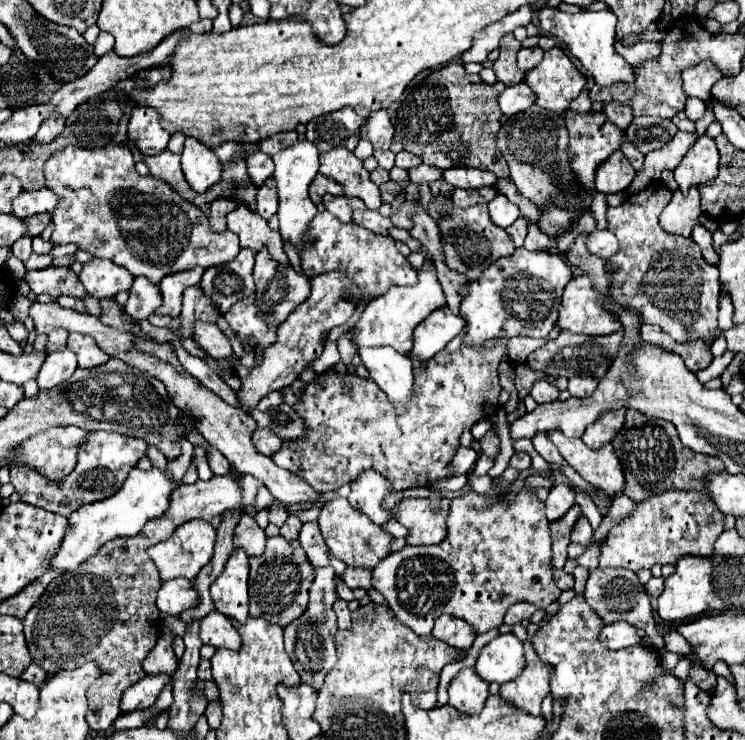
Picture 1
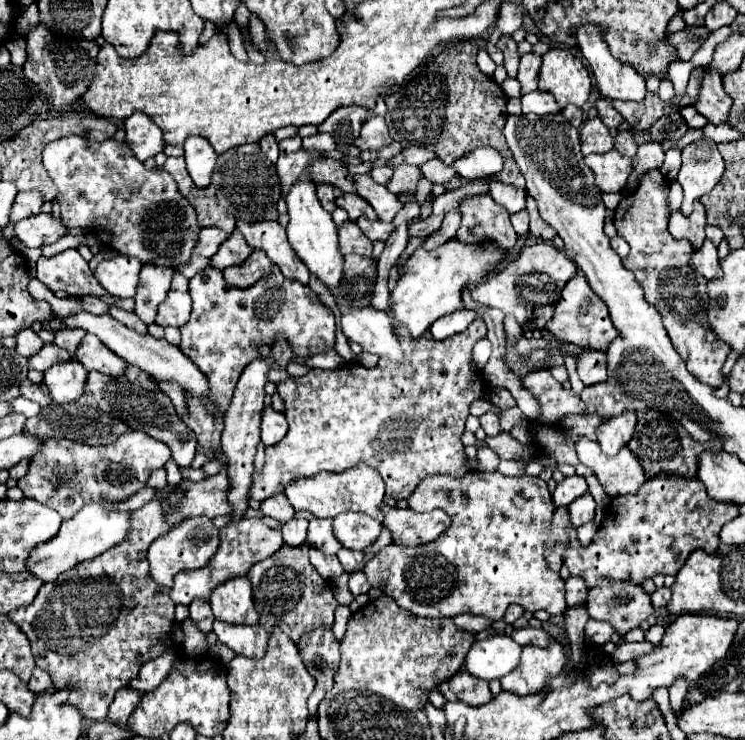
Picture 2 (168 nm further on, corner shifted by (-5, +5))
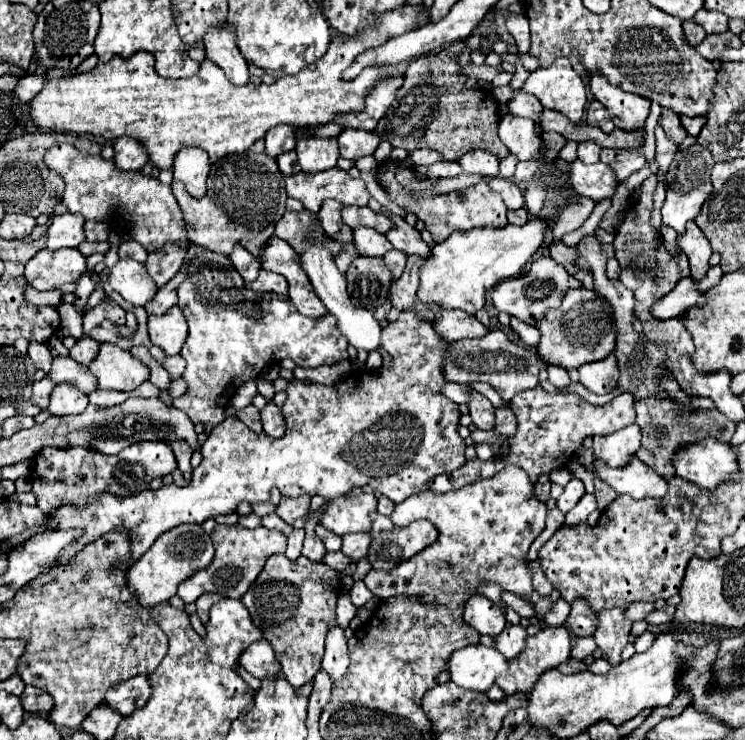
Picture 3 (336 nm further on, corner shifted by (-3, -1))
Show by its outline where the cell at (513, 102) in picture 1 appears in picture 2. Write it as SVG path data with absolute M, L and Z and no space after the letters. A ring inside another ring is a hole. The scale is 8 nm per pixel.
M529 91L521 95L521 109L523 113L535 113L535 115L547 115L547 113L557 113L561 111L559 105L555 103L551 93L543 91Z

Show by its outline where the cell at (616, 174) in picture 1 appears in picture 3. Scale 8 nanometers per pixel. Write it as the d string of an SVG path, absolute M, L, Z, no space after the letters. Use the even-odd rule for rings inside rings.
M575 159L571 163L569 183L575 193L579 191L579 195L589 197L595 203L599 203L601 199L613 197L617 185L619 185L609 165L605 165L601 161L595 165L585 165L579 159Z

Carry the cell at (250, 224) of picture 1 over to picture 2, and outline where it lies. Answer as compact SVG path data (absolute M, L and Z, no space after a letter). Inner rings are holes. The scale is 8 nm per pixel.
M237 219L237 229L243 233L245 241L253 249L263 249L267 257L279 265L281 273L289 279L297 279L301 283L309 283L309 269L297 261L297 253L289 249L289 241L285 229L279 221L243 221Z

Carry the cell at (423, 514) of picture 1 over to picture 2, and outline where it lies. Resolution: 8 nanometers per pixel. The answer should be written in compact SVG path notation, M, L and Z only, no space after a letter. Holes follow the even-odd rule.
M381 505L381 511L385 513L383 525L391 531L393 543L407 547L431 543L451 525L451 519L443 509L417 513L411 509Z

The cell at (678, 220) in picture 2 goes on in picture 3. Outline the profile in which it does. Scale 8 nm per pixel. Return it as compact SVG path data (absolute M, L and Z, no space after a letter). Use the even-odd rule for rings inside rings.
M687 223L687 231L685 231L685 235L679 235L677 243L679 243L681 251L689 257L691 277L701 281L709 269L709 257L713 253L707 237L703 235L703 231L699 231L699 227L695 223Z

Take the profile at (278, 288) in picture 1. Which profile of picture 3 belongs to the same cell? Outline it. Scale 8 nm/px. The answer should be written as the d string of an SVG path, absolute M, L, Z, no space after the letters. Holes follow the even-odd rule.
M207 251L207 253L193 257L187 263L187 279L177 287L177 295L179 295L177 305L181 307L183 315L187 319L187 325L189 325L189 337L180 352L181 357L187 361L187 369L182 377L189 383L189 389L183 397L171 401L175 408L185 411L193 423L207 423L205 433L209 433L217 423L221 423L225 419L223 413L225 413L233 393L237 391L237 387L241 387L247 379L259 377L263 373L263 369L271 367L273 363L279 363L283 359L293 359L295 365L299 365L299 367L315 369L319 365L333 365L337 361L349 359L349 355L347 355L349 343L341 335L341 331L337 327L337 319L331 313L327 313L327 317L323 317L319 321L311 321L311 319L305 319L303 315L299 315L287 297L279 297L275 293L255 297L255 293L249 289L241 291L243 293L241 299L235 295L235 299L237 299L235 307L219 303L217 301L219 293L215 293L215 291L219 291L221 287L219 285L215 287L217 281L213 279L215 271L211 267L215 267L215 269L225 267L221 253Z

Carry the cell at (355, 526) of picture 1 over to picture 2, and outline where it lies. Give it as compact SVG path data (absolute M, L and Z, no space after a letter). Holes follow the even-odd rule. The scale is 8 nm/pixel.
M339 513L333 519L333 535L345 549L367 551L381 533L381 523L365 513Z

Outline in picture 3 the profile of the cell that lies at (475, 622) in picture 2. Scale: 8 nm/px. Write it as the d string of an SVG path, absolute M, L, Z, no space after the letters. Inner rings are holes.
M475 595L467 601L463 619L471 627L475 627L481 635L491 635L491 637L499 635L507 625L503 609L483 595Z

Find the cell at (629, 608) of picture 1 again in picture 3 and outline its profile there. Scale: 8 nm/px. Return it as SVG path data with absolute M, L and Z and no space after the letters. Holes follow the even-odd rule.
M623 609L599 611L599 627L593 635L597 647L605 653L607 661L615 667L621 663L621 651L627 645L627 637L631 631L631 621L625 619Z

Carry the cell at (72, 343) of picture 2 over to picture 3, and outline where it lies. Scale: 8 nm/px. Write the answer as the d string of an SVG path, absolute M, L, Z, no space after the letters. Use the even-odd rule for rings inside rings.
M83 337L81 341L77 341L71 349L71 359L75 359L77 363L81 365L91 365L93 359L97 357L99 353L99 343L95 339L89 339L89 337Z

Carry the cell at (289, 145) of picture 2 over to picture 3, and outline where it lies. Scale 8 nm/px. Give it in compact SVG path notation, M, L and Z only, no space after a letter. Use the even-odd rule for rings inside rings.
M289 151L285 153L283 157L277 157L277 163L279 163L279 169L283 175L295 175L299 171L299 163L297 163L297 153L295 151Z

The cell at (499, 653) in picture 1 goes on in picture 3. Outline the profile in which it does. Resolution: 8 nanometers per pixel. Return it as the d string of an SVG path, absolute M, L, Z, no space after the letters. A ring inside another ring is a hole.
M471 645L461 651L453 651L447 661L451 681L469 691L487 691L503 671L507 671L507 659L495 651L495 647Z

